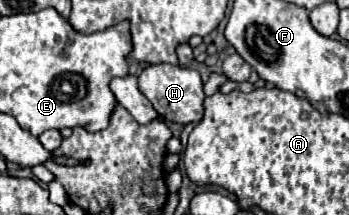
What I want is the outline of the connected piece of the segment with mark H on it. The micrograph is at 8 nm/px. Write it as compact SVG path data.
M173 64L147 66L139 74L139 90L147 96L147 100L153 104L153 108L159 112L159 116L167 122L187 124L187 122L199 122L203 118L205 94L201 88L201 76L193 68L173 66Z

